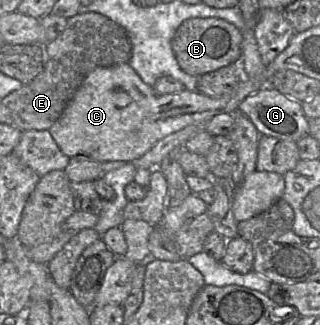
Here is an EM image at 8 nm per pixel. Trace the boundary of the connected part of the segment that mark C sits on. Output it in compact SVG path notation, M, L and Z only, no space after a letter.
M129 63L98 67L86 76L48 131L60 150L70 158L83 155L101 163L132 162L172 133L190 125L206 123L215 115L238 110L246 97L261 88L259 80L247 79L232 93L220 97L210 97L186 88L177 93L158 95Z

